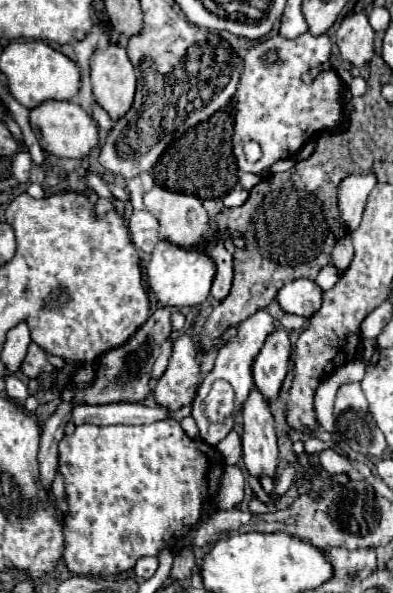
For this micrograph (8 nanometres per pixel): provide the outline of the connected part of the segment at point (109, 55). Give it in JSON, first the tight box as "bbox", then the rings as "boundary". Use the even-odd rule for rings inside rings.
{"bbox":[91,44,137,122],"boundary":[[[123,44],[95,52],[91,58],[91,84],[97,104],[113,122],[131,110],[137,80]]]}

